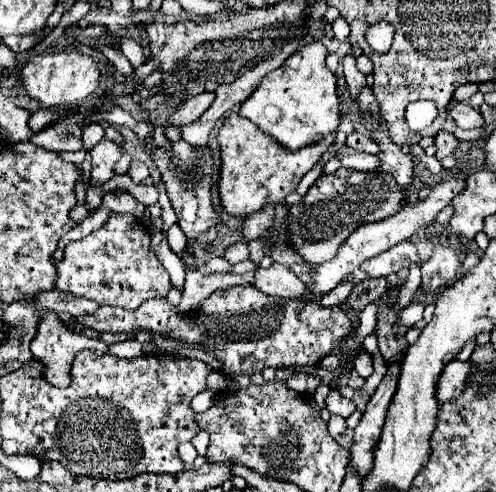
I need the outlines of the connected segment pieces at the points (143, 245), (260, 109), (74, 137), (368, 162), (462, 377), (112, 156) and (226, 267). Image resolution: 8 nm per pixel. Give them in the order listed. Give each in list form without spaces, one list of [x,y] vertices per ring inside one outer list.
[[[112,213],[108,221],[86,239],[68,243],[64,259],[58,263],[56,289],[122,309],[136,309],[154,297],[166,297],[170,291],[168,273],[150,251],[148,227],[132,215]]]
[[[310,41],[274,73],[266,75],[256,91],[242,103],[240,115],[256,123],[286,149],[312,145],[338,129],[338,87],[334,73],[326,67],[328,49],[320,41]]]
[[[70,119],[68,123],[60,123],[60,125],[50,125],[46,127],[46,131],[32,135],[32,143],[46,149],[46,151],[78,151],[80,147],[80,123],[76,123],[76,119]]]
[[[342,147],[336,153],[338,159],[342,159],[342,167],[356,169],[356,171],[380,171],[380,159],[362,151],[354,151],[350,147]]]
[[[452,359],[444,367],[444,371],[442,371],[442,375],[436,383],[436,401],[438,401],[438,405],[450,403],[456,397],[460,397],[460,393],[464,389],[464,383],[470,377],[470,369],[472,369],[470,363],[464,363],[464,361],[458,361],[458,359]]]
[[[100,141],[92,151],[92,181],[96,185],[106,183],[114,177],[114,165],[124,155],[124,151],[112,141]]]
[[[223,257],[212,258],[205,265],[201,266],[199,270],[204,272],[205,274],[214,274],[220,272],[230,272],[231,267],[230,263],[227,262]]]

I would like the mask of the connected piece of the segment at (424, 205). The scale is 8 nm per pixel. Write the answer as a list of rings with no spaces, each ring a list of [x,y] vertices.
[[[458,173],[458,175],[452,175],[452,177],[444,177],[442,181],[438,181],[432,191],[428,193],[428,197],[424,201],[418,201],[414,205],[404,205],[404,209],[400,209],[400,213],[392,215],[392,217],[386,217],[384,221],[376,221],[376,223],[368,223],[368,225],[362,225],[360,229],[356,229],[346,241],[344,245],[340,245],[336,257],[332,261],[326,261],[322,265],[318,265],[316,273],[312,275],[312,295],[308,297],[308,301],[316,301],[316,297],[332,291],[340,281],[348,279],[352,275],[354,269],[358,269],[366,259],[372,259],[376,257],[376,253],[384,253],[388,251],[390,247],[402,243],[402,241],[408,241],[420,227],[428,227],[434,223],[436,215],[446,207],[450,205],[450,201],[460,193],[464,191],[464,185],[466,185],[466,175],[464,173]]]

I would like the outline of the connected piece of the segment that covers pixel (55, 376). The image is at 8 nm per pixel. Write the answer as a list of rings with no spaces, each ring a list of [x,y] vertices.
[[[48,311],[48,313],[42,315],[42,323],[38,325],[38,333],[32,339],[30,351],[32,351],[32,357],[44,365],[44,377],[46,377],[46,381],[50,385],[60,387],[60,389],[66,389],[72,383],[70,381],[70,369],[72,369],[74,355],[84,349],[92,351],[99,349],[102,352],[108,353],[108,346],[107,343],[100,339],[88,338],[86,335],[82,335],[82,333],[74,333],[70,329],[64,329],[64,325],[56,317],[56,313],[54,311]]]

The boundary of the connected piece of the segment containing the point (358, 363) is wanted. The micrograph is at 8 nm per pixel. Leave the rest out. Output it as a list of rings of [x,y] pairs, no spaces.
[[[368,353],[356,355],[354,369],[356,369],[356,371],[368,371],[368,377],[370,377],[370,375],[372,375],[372,357],[370,357]]]

